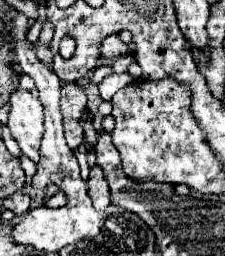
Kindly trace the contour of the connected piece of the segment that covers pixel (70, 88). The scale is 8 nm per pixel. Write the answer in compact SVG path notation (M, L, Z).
M65 82L61 86L61 114L63 114L65 138L71 150L77 150L77 146L83 140L81 114L85 110L85 104L87 104L87 96L79 84Z

